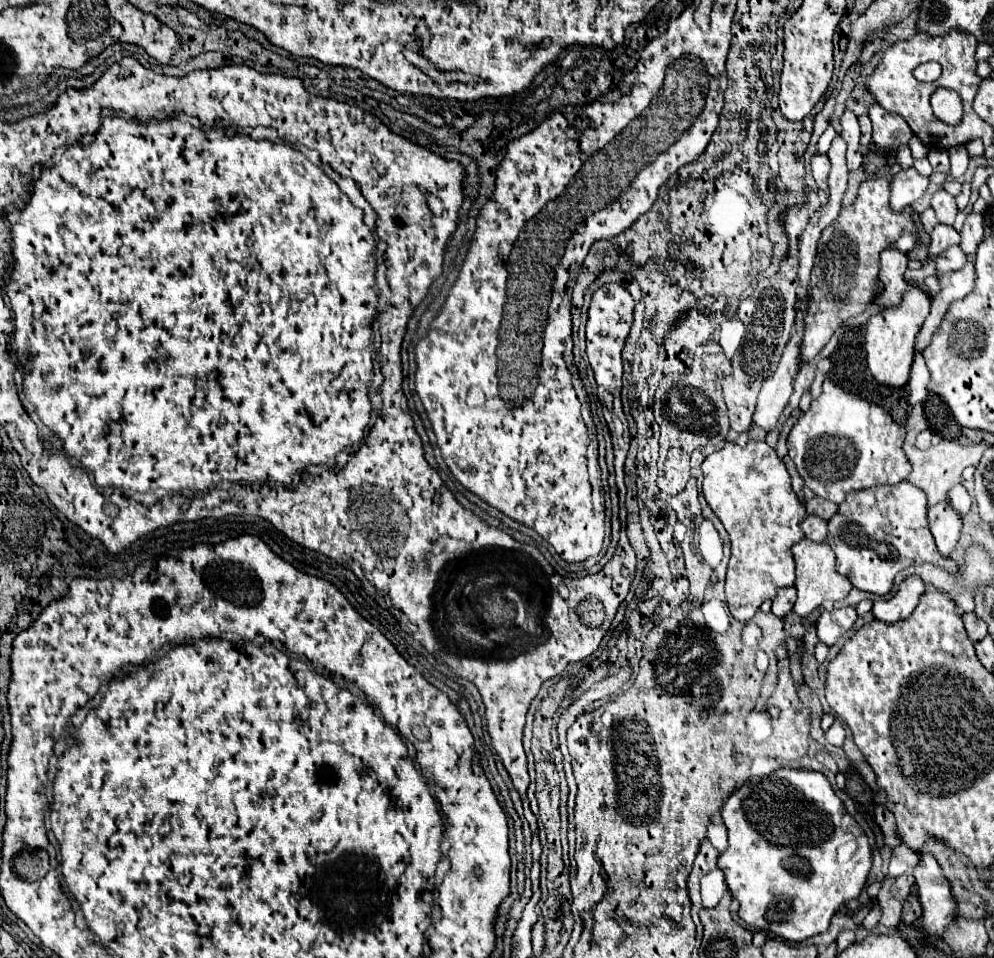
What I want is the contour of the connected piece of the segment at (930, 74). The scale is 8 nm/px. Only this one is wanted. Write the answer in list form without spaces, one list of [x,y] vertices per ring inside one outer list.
[[[923,63],[923,65],[913,69],[913,75],[919,81],[937,81],[939,75],[941,75],[941,65],[937,65],[937,63]]]

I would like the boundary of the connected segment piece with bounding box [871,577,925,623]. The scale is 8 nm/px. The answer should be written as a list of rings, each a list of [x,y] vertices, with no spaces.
[[[905,577],[891,599],[873,601],[871,613],[883,623],[897,623],[913,613],[919,597],[925,591],[925,583],[919,577]]]

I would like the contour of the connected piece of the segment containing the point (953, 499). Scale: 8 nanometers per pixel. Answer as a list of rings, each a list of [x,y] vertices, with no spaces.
[[[955,485],[955,487],[949,491],[949,503],[951,503],[951,507],[955,509],[955,513],[963,517],[963,515],[969,511],[969,507],[971,507],[971,497],[969,497],[969,493],[965,491],[963,485]]]

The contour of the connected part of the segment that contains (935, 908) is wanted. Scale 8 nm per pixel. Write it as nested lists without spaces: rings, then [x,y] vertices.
[[[921,853],[919,865],[913,869],[913,877],[919,889],[919,903],[923,907],[921,925],[929,935],[943,937],[949,921],[959,915],[951,885],[943,875],[937,859],[929,853]]]

